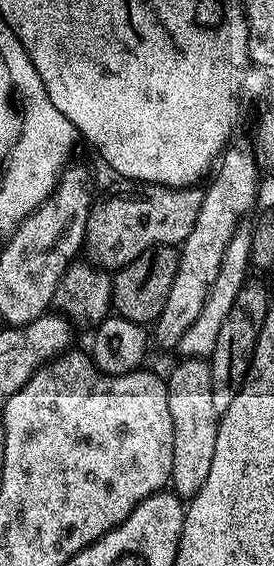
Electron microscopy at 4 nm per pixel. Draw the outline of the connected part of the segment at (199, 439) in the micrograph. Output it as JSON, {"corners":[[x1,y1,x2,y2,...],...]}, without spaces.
{"corners":[[184,358,166,374,168,383,168,403,170,404,170,420,174,420,174,464,170,486,181,499,190,500,206,484,206,476,210,476,210,464,214,461,214,443,218,441,220,415,214,408,214,392,212,391,212,368,203,358]]}

